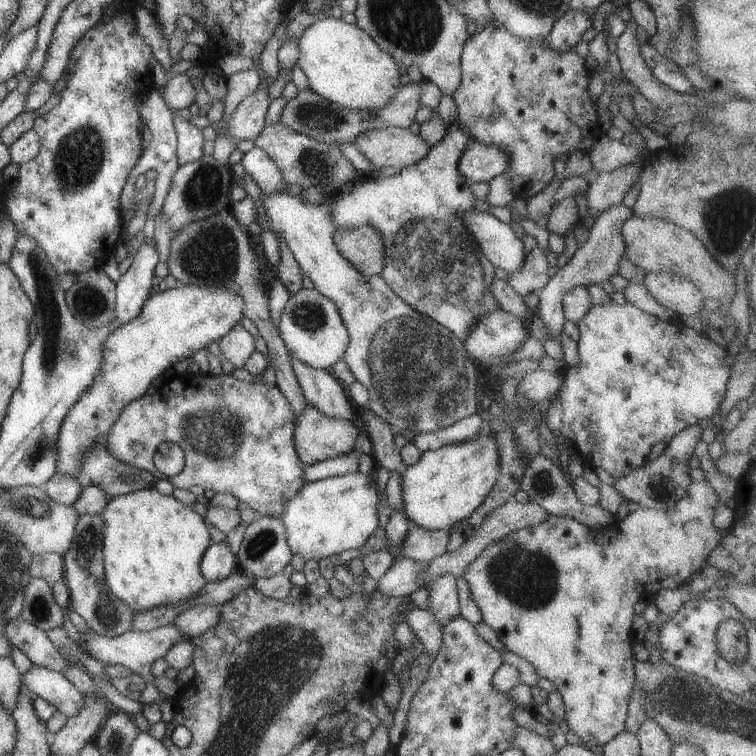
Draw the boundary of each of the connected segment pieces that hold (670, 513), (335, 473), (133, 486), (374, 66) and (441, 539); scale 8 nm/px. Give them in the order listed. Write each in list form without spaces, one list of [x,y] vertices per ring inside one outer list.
[[[708,480],[690,483],[687,494],[684,495],[672,508],[665,511],[657,511],[640,507],[637,511],[629,515],[619,523],[608,525],[603,529],[588,528],[585,524],[579,523],[571,518],[548,515],[544,522],[536,526],[524,527],[504,536],[501,540],[492,542],[476,558],[466,570],[463,578],[467,581],[472,599],[475,600],[480,613],[483,615],[484,623],[490,626],[504,644],[508,651],[522,656],[530,664],[535,666],[537,676],[548,679],[555,684],[563,698],[565,706],[565,720],[569,730],[576,732],[582,740],[584,746],[591,749],[593,746],[604,746],[614,736],[625,730],[625,720],[627,719],[629,702],[635,682],[635,657],[632,648],[635,642],[632,629],[632,618],[634,618],[634,604],[648,592],[658,592],[660,589],[678,588],[682,583],[701,570],[701,566],[706,562],[711,550],[719,544],[723,536],[728,531],[721,531],[713,523],[716,505],[720,496],[716,489]]]
[[[356,451],[342,454],[336,458],[324,460],[312,465],[306,465],[303,470],[304,483],[312,483],[329,477],[338,477],[359,470],[360,455]]]
[[[94,444],[86,450],[76,480],[83,488],[99,487],[111,498],[155,487],[158,481],[149,471],[116,460],[99,444]]]
[[[325,17],[310,24],[302,37],[298,40],[299,58],[297,65],[308,77],[309,89],[332,102],[336,102],[340,107],[351,110],[368,110],[368,108],[384,108],[388,100],[398,92],[401,87],[399,66],[388,52],[381,50],[376,42],[361,30],[356,24],[346,24],[341,19]]]
[[[421,527],[408,530],[401,556],[412,561],[430,562],[445,554],[450,548],[451,530],[428,531]]]

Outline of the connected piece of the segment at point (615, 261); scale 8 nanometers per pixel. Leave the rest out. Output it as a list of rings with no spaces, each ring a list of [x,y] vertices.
[[[624,203],[611,206],[601,212],[596,222],[589,228],[589,236],[582,248],[577,248],[570,260],[554,272],[546,286],[539,291],[539,304],[535,312],[545,322],[549,328],[549,338],[542,345],[546,353],[556,360],[567,359],[563,346],[559,341],[559,336],[564,332],[563,324],[566,322],[563,311],[564,295],[577,286],[584,287],[587,284],[594,285],[605,280],[610,280],[612,276],[618,274],[621,258],[625,255],[626,243],[621,233],[621,226],[624,220],[630,218],[632,210],[627,208]]]

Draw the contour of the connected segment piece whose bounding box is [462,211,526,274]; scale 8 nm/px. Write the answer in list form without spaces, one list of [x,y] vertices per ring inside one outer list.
[[[479,211],[466,212],[462,220],[495,268],[504,269],[509,274],[521,269],[526,258],[524,246],[510,225],[490,213]]]

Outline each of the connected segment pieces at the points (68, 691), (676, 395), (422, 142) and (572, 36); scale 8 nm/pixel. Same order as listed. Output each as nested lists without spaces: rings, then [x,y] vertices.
[[[33,665],[21,678],[33,697],[40,696],[54,704],[66,717],[76,716],[84,706],[85,694],[81,694],[63,674]]]
[[[612,301],[605,305],[593,305],[588,314],[580,320],[578,326],[580,331],[580,338],[577,342],[578,362],[573,367],[566,367],[563,370],[563,383],[557,395],[553,399],[542,402],[540,408],[546,414],[545,421],[549,430],[556,436],[564,436],[564,438],[571,440],[570,443],[586,465],[602,468],[616,479],[622,478],[634,469],[641,467],[647,461],[648,454],[656,442],[666,442],[668,444],[676,434],[700,422],[703,418],[712,416],[719,408],[725,395],[731,368],[724,361],[728,351],[724,351],[724,348],[721,349],[706,333],[695,331],[692,327],[685,325],[681,319],[665,321],[653,314],[640,310],[632,303],[627,302],[624,305],[619,305]]]
[[[386,127],[378,128],[374,130],[368,130],[368,132],[362,132],[358,138],[353,142],[356,149],[368,160],[374,164],[376,169],[388,168],[391,166],[394,169],[404,169],[408,166],[416,164],[428,156],[431,145],[421,136],[421,134],[415,134],[414,131],[409,128],[401,127]]]
[[[570,9],[554,23],[548,36],[549,45],[557,51],[568,50],[576,45],[590,27],[592,20],[587,12]]]

